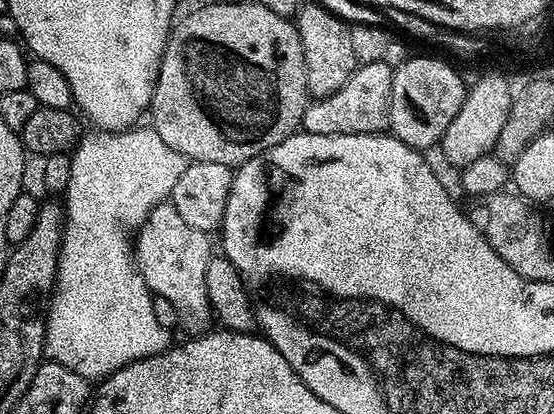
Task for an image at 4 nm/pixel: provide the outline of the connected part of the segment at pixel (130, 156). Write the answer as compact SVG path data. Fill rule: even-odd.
M133 126L127 130L85 131L71 149L70 182L66 189L64 241L60 244L60 268L56 271L56 290L48 307L48 329L44 351L53 364L74 370L83 380L100 382L127 364L170 347L169 329L163 328L154 315L154 293L146 286L136 267L134 244L128 232L135 233L148 215L171 197L178 178L189 166L189 159L166 146L151 126Z

